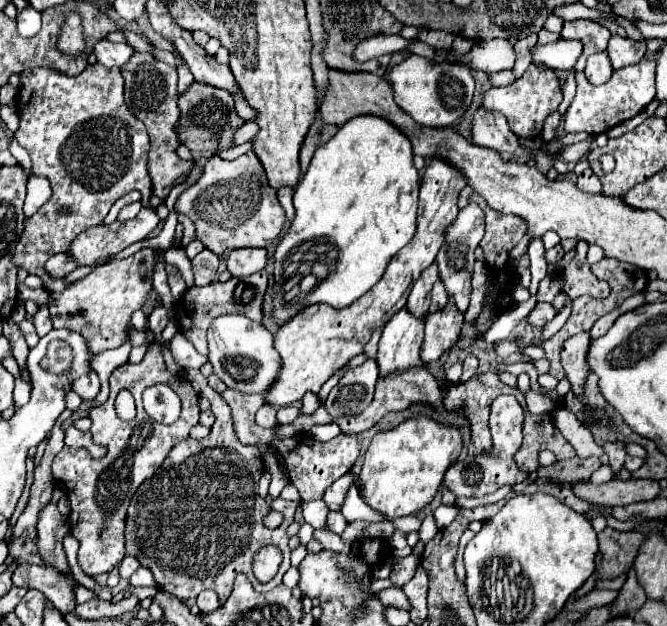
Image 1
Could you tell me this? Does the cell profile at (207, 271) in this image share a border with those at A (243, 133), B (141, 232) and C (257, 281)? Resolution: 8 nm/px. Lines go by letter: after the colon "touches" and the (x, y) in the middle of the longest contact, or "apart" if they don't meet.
A: apart
B: apart
C: touches (207, 284)

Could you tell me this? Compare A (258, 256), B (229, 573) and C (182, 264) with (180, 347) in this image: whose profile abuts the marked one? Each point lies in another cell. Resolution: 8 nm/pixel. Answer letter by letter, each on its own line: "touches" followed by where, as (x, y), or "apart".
A: apart
B: touches (191, 367)
C: apart

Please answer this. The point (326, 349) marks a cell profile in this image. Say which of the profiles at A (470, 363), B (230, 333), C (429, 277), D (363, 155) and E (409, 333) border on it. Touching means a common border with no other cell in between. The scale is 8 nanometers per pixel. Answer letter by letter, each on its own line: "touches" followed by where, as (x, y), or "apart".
A: apart
B: touches (278, 367)
C: touches (416, 281)
D: touches (376, 281)
E: touches (393, 315)

